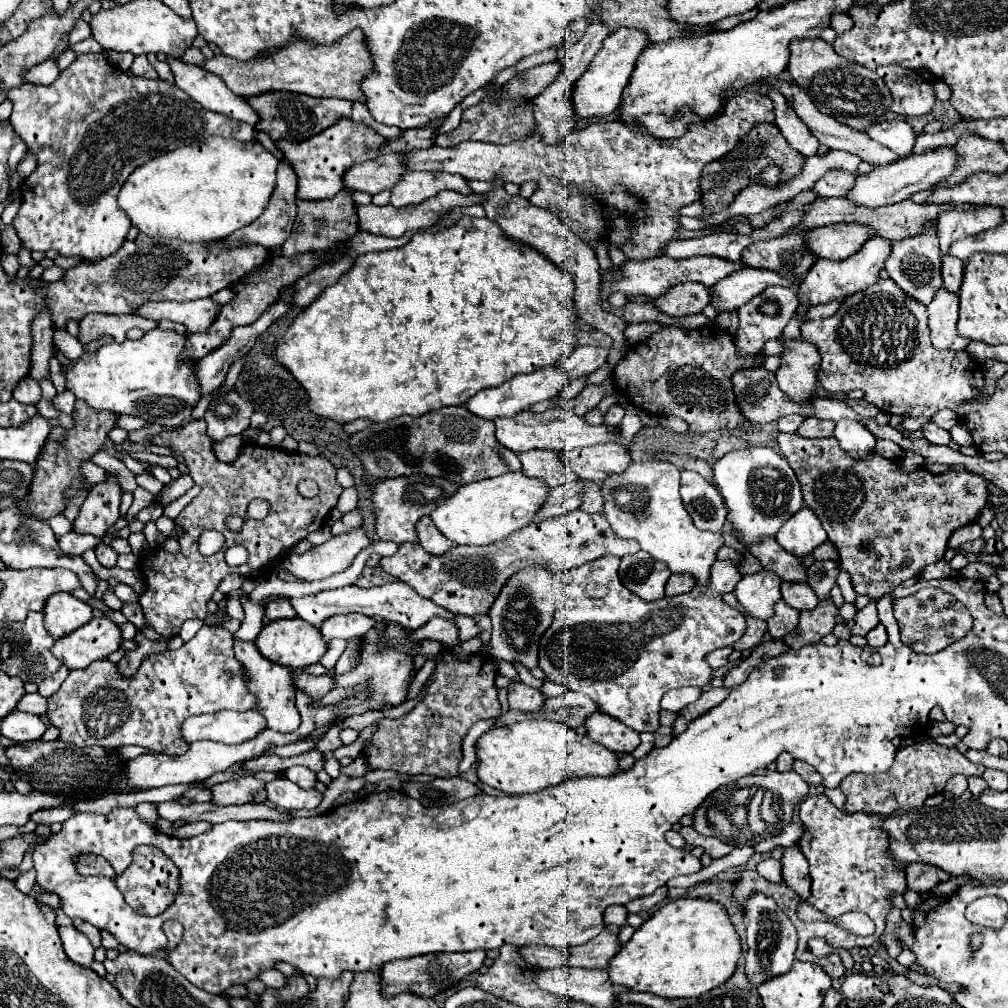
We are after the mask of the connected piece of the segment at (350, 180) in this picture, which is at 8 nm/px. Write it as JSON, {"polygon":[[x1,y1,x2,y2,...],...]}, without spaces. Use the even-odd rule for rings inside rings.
{"polygon":[[391,152,383,154,377,160,371,162,361,162,349,172,345,172,345,186,353,190,363,190,369,194,377,194,381,190,391,190,397,180,407,172,405,164,401,164,401,152]]}

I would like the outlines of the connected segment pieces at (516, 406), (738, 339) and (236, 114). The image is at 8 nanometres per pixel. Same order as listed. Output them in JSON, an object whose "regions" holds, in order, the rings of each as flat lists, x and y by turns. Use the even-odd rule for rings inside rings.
{"regions":[[[559,366,539,368,531,374,517,374,509,380,505,380,505,384,501,384,497,388,485,388,485,390,477,392,475,396,471,396,467,400,467,410,479,418,485,418,485,420,495,420,497,416,499,418,513,418,515,414,529,410,533,404,537,404,541,400,555,398,565,388,565,384,567,384,565,372,561,372]],[[769,286,765,292,759,292,749,300,745,306,741,306,739,312,739,328,735,332,735,344,737,344,737,356,753,356,759,350,763,350,763,344,771,338,779,338,791,316,795,314,799,306,797,294,793,288,785,286]],[[167,58,167,64,171,66,175,86,187,92,203,108,247,122,251,126,257,124,257,112,241,96,235,96,219,76,205,72,201,66,187,64,181,58]]]}

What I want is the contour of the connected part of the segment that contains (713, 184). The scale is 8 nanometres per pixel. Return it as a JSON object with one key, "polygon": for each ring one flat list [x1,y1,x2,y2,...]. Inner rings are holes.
{"polygon":[[757,124,741,140,739,148,733,148,733,152,729,152,721,160,715,160,703,168,703,176,701,176,701,190,703,190,703,204,705,204,703,216,719,212,721,208,727,208,733,202,733,198,739,194,739,190,755,184,755,178,769,164,781,166,781,180,787,182,789,178,793,178,795,174,801,172,803,156,787,144,787,140,783,138,783,134,779,132,779,128,775,124]]}

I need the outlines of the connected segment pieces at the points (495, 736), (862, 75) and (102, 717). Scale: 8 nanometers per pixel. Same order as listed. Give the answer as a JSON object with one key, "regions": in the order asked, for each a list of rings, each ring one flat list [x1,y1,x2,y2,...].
{"regions":[[[523,720,509,726,493,726,485,734,479,736,475,742,477,752,477,776,483,784,493,786,505,794,531,794,537,790,543,790,547,786,559,784,567,778,583,778,583,776,611,776,619,770,617,766,617,754,607,750,601,744,595,744,587,736,577,734,573,728,561,722,549,722,549,720]],[[797,38,789,44,789,52,789,74,793,76,793,82,809,94,819,112,835,116,855,130,865,130,875,124,879,116,889,114,891,92,885,88,877,72,841,58,833,46,821,38]],[[203,626,193,640,185,642,179,650,165,650,165,652,159,652,159,654,153,654,149,658,145,658,141,662,141,668,131,676,131,678,125,678,121,676,121,672,117,672,117,664,109,662,109,660,97,660,93,662,89,668,85,670,71,670,67,680,63,682,63,686,59,688,59,692,55,692,51,698,49,698,49,722,53,726,57,726,61,730,59,734,59,740,65,742,65,744,73,744,73,746,79,746,79,748,85,748,85,746,93,746,93,744,99,744,99,746,111,746,111,748,119,748,119,746,127,746,127,744,137,744,137,746,143,746,143,748,151,748,151,750,157,750,157,752,169,752,169,754,179,754,179,752,185,752,185,748,189,748,189,744,185,740,181,740,181,724,185,718,193,716,193,714,211,714,211,712,217,712,217,710,251,710,257,706,257,696,253,696,253,692,247,690,247,680,245,680,245,674,243,674,243,668,241,668,241,662,235,660,233,656,233,634,221,626]]]}

